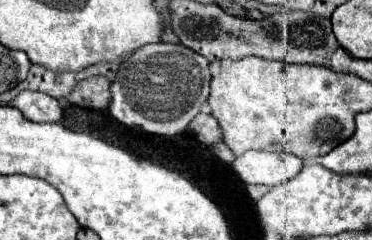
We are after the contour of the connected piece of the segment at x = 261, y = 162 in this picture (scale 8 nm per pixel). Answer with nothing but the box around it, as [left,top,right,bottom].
[231,152,303,186]

